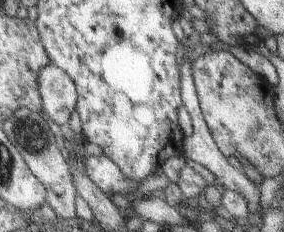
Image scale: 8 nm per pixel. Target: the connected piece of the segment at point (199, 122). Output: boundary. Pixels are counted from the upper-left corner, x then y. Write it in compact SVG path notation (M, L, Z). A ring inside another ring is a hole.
M178 21L173 22L173 31L176 34L178 40L183 40L183 52L184 59L181 66L181 95L182 95L182 104L185 106L192 124L192 134L187 137L183 137L182 140L182 156L200 164L202 168L206 168L212 176L215 176L219 184L224 186L228 191L234 191L238 193L241 197L247 202L247 212L253 213L259 210L259 198L260 193L258 192L258 186L256 186L252 181L246 179L244 173L237 171L232 165L227 161L227 158L218 150L216 143L213 141L213 138L210 136L209 128L203 119L202 111L200 110L197 96L195 93L195 86L193 85L193 78L191 75L191 67L188 61L188 54L185 51L186 40L184 40L184 34L180 28Z

